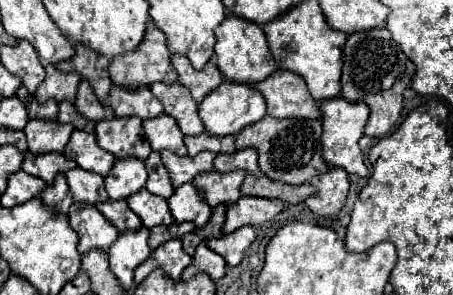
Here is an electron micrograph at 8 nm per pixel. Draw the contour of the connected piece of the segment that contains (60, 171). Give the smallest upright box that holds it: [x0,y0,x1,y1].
[22,153,78,185]

